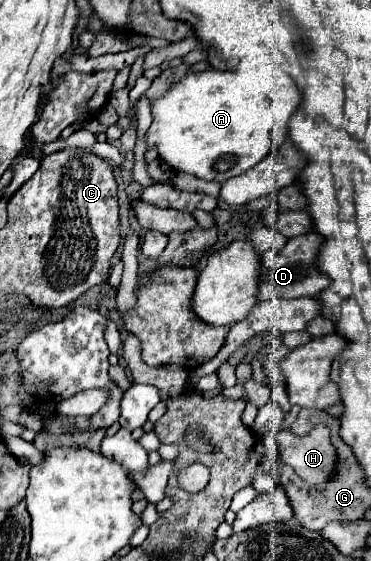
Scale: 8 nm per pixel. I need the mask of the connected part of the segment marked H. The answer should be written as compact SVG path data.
M316 425L306 437L296 437L290 431L276 435L278 453L294 473L308 483L322 483L334 473L336 453L330 443L330 431L326 425Z

